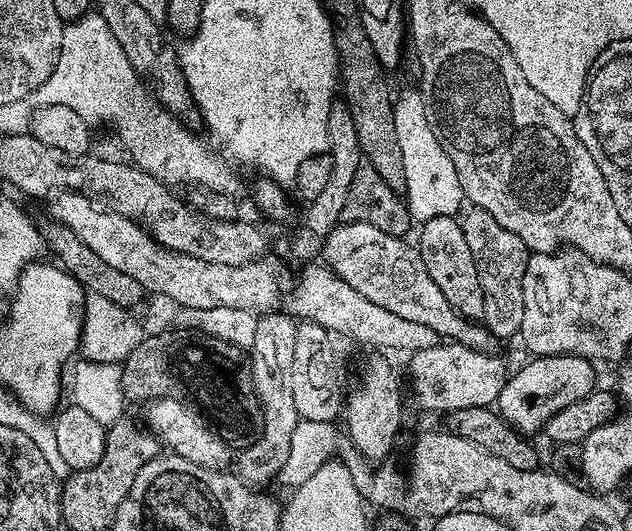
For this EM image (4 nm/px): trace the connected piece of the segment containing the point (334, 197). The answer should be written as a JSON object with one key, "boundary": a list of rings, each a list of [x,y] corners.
{"boundary":[[[335,103],[331,107],[331,115],[327,123],[327,139],[329,140],[328,152],[333,162],[331,163],[331,179],[326,184],[321,194],[308,202],[309,210],[305,213],[305,229],[298,231],[293,239],[293,257],[300,263],[309,263],[313,257],[322,252],[323,240],[341,221],[341,212],[347,203],[347,195],[351,191],[351,183],[355,183],[355,171],[363,163],[359,135],[355,135],[353,116],[349,114],[349,106],[344,103]]]}

